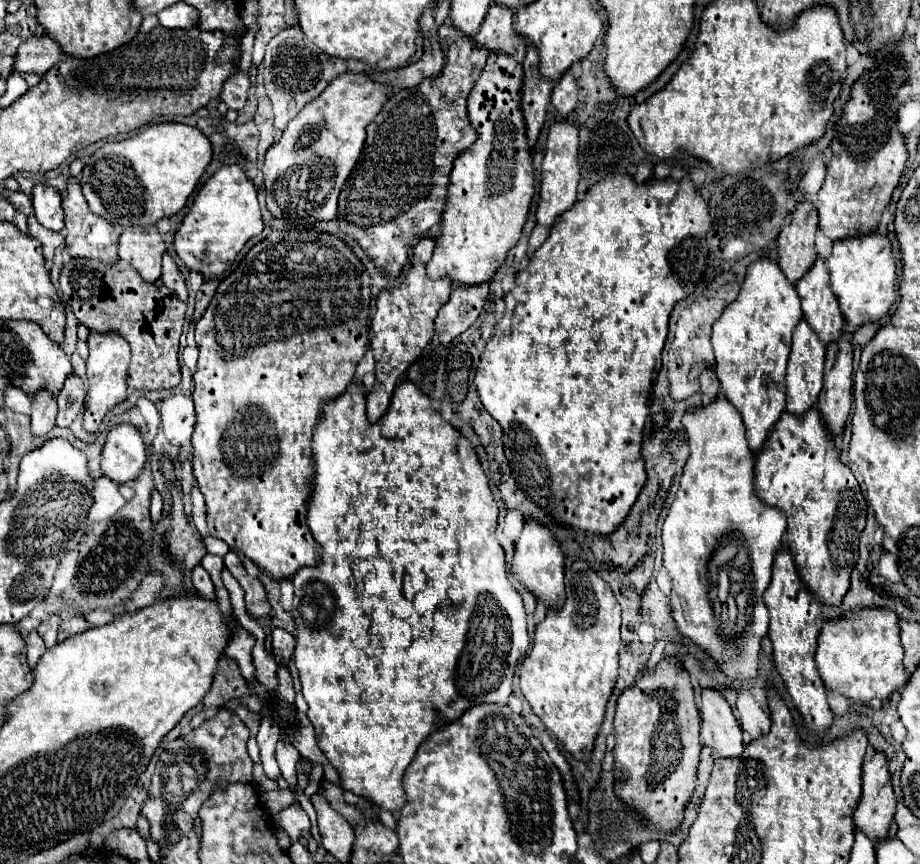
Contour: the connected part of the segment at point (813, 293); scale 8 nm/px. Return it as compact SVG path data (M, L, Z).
M818 258L810 272L796 284L796 292L802 302L804 320L822 340L822 344L838 342L844 334L844 318L840 314L836 296L828 286L828 270L824 260Z

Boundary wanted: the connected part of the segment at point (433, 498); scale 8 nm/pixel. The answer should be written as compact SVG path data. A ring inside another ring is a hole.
M404 381L402 384L398 384L393 392L390 408L388 412L376 422L376 424L370 424L368 418L366 418L366 410L364 410L364 394L360 392L360 388L356 384L350 384L346 388L346 392L336 398L334 402L328 402L328 406L324 406L324 418L318 422L318 428L314 432L314 440L312 440L312 460L314 460L314 478L312 478L312 494L310 494L310 504L308 504L308 526L310 526L310 532L312 536L316 538L316 542L322 546L324 554L322 554L322 562L312 566L312 568L302 568L300 572L296 572L296 576L292 578L294 582L294 610L292 610L292 616L294 616L294 624L296 624L296 650L294 650L294 666L298 668L300 672L300 682L302 682L302 694L306 698L306 704L308 704L308 718L314 726L314 732L316 732L316 744L318 748L322 750L322 754L326 756L326 760L338 770L340 774L340 786L356 796L362 796L362 798L368 798L372 800L372 804L376 804L378 808L384 808L384 810L390 810L390 812L400 812L404 802L406 802L406 792L402 788L402 776L404 776L404 770L408 768L408 764L414 760L416 756L416 748L420 746L420 742L432 734L434 730L438 730L440 726L444 726L444 722L454 722L458 720L470 706L474 704L484 704L484 702L492 702L492 704L506 704L508 702L508 696L512 692L512 678L514 678L514 670L518 666L518 662L522 660L522 656L526 654L528 650L528 632L526 632L526 614L524 614L524 606L522 606L522 598L520 594L514 590L514 586L510 584L508 580L508 574L506 574L506 554L502 550L502 546L498 544L496 540L496 518L498 518L498 506L496 506L496 500L494 500L494 494L488 486L488 478L478 462L478 456L472 448L472 444L458 432L454 430L438 412L434 412L430 408L430 398L424 396L414 384L410 381ZM318 582L318 584L324 584L328 588L328 598L330 602L328 604L318 604L318 602L312 602L312 594L310 594L310 586Z

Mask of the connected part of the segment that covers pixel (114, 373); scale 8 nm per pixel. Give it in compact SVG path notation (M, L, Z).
M90 332L88 338L90 356L88 356L88 392L86 392L86 408L84 408L84 430L90 434L96 434L104 416L120 402L128 398L126 392L126 370L130 362L130 346L120 334L96 334Z

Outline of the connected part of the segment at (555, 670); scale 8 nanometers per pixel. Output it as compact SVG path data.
M576 560L566 570L566 602L560 610L546 610L546 620L536 626L534 644L520 666L520 688L530 702L534 714L542 720L548 732L562 744L562 750L576 760L590 762L594 740L604 720L606 704L612 696L618 678L620 654L620 604L610 586L586 562Z

